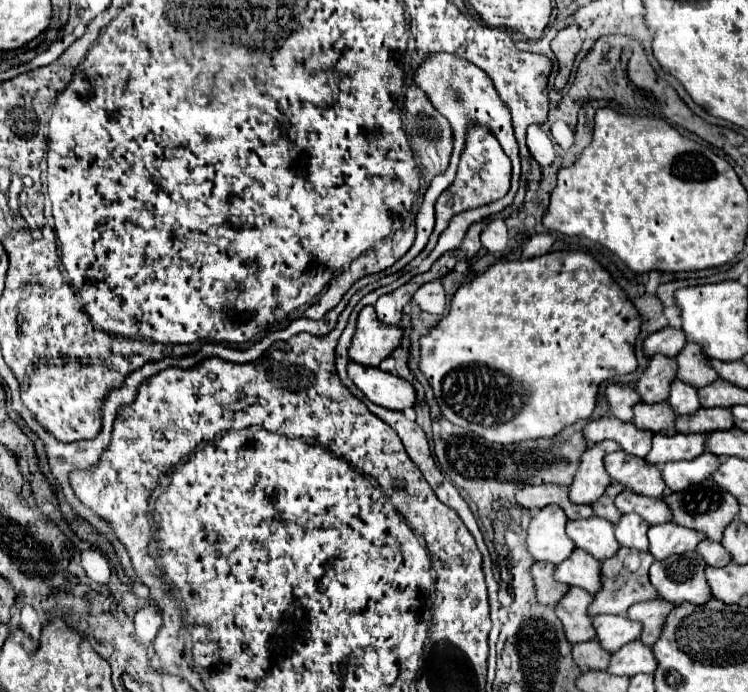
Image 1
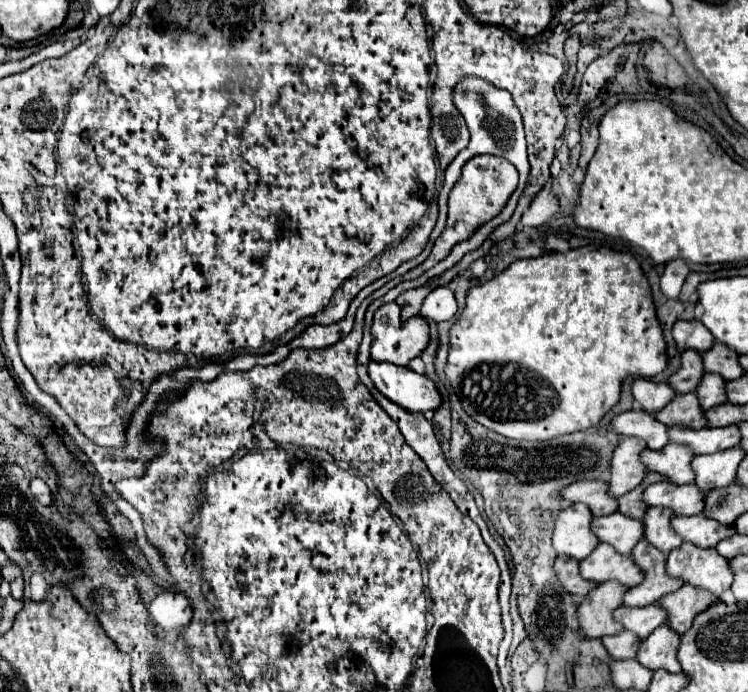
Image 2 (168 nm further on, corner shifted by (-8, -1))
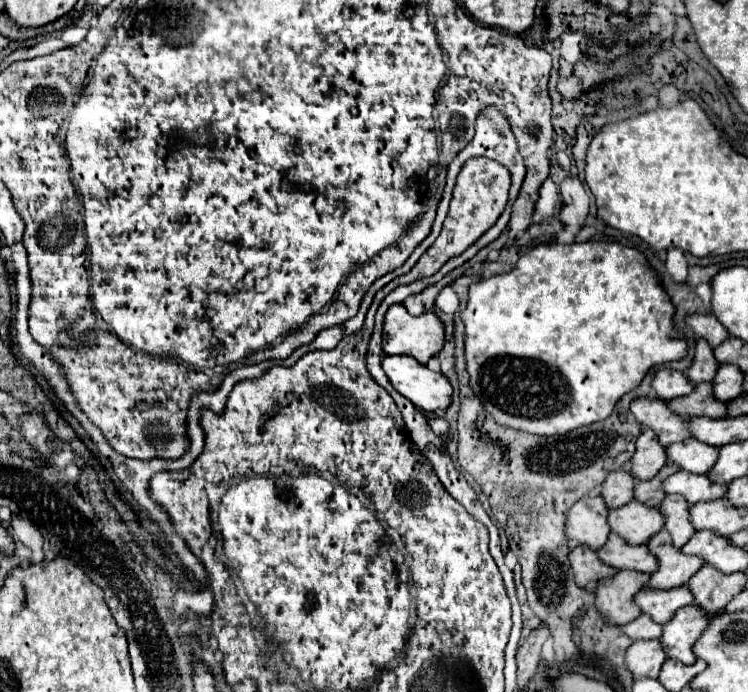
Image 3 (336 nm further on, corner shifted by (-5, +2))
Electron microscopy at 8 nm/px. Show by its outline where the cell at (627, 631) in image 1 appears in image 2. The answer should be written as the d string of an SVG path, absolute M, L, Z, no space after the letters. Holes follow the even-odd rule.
M645 605L645 607L619 607L615 611L615 619L623 623L625 629L635 631L641 639L647 639L659 625L667 621L667 611L659 605Z

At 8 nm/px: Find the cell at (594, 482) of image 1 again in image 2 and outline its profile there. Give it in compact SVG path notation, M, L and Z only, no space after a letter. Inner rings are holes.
M625 437L615 449L609 469L609 491L613 497L629 493L645 479L647 469L639 459L643 449L647 449L647 443L637 437Z

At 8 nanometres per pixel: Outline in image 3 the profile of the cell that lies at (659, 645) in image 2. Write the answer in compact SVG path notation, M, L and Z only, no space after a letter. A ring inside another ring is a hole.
M694 604L680 608L672 616L672 620L668 620L668 624L664 624L662 628L660 644L666 656L690 666L696 660L692 654L692 644L700 638L708 620L710 618L700 612L700 608L696 608Z

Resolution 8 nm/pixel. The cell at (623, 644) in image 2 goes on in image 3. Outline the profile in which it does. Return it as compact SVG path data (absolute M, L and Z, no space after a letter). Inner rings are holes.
M640 614L636 620L632 620L630 624L624 624L624 628L620 628L632 642L636 640L656 640L660 638L660 632L662 632L662 626L660 624L654 624L650 620L650 616L646 614Z

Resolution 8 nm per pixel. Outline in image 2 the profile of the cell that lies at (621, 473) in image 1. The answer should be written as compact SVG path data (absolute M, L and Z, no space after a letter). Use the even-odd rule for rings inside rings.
M669 443L667 447L659 451L643 451L641 459L649 471L657 471L667 475L667 479L675 485L687 485L693 483L695 475L691 469L695 453L691 453L691 447L685 447L683 443Z

